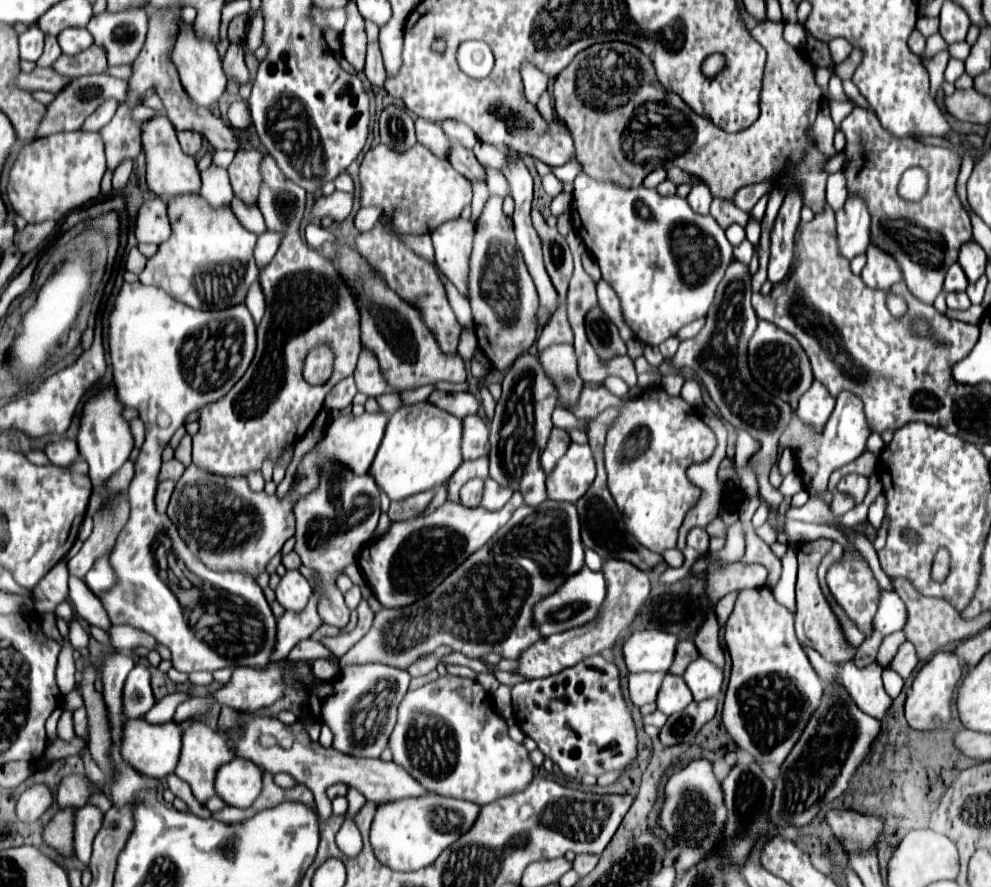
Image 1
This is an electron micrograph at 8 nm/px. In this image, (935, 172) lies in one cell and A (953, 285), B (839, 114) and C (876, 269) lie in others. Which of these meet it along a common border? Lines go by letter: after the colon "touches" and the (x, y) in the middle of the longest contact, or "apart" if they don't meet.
A: touches (946, 272)
B: touches (845, 116)
C: touches (892, 258)

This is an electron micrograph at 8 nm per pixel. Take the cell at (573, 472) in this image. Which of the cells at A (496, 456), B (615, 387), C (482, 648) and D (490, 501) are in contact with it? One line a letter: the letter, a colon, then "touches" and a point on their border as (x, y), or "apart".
A: touches (545, 487)
B: apart
C: touches (560, 501)
D: apart

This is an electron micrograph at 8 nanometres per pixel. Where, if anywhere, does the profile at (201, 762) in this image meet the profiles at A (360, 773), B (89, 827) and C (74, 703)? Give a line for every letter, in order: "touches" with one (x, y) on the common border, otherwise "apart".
A: touches (234, 747)
B: apart
C: apart

